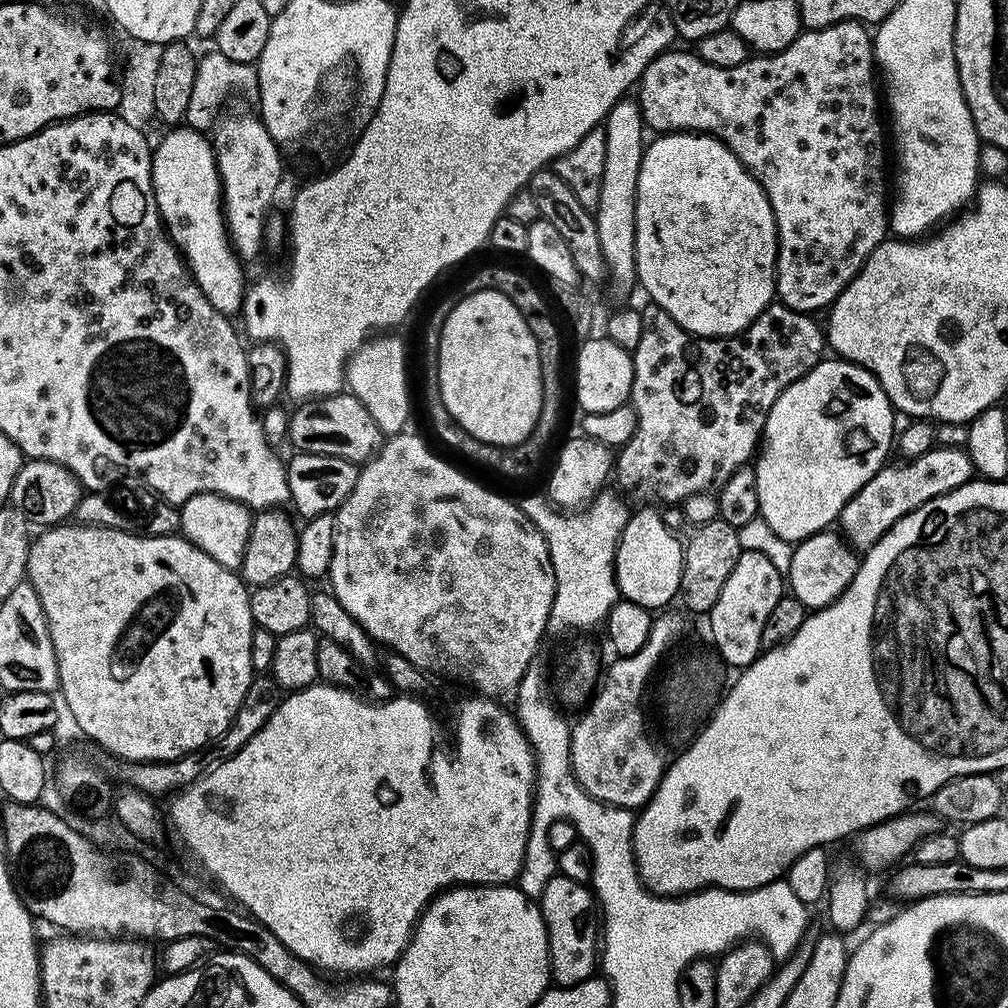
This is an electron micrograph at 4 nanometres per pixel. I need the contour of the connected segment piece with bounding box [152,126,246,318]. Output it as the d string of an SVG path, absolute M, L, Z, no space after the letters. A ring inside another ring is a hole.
M187 126L165 132L168 133L161 138L160 145L155 145L152 154L152 185L160 216L202 294L225 316L235 317L235 312L237 315L244 307L245 265L228 239L213 141L203 131Z

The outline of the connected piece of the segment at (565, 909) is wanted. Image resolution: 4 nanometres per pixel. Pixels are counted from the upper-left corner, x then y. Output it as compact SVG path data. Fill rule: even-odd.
M553 874L538 897L540 913L548 931L550 976L557 985L580 984L593 979L598 968L598 928L592 925L594 896L581 881Z

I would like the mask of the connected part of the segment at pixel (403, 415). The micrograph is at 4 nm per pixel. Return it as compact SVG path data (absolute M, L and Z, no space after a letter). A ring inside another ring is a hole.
M380 334L365 340L346 365L347 391L358 397L366 410L370 410L370 418L374 418L374 422L384 434L405 431L407 424L404 423L410 416L410 409L404 402L404 363L401 360L406 353L406 347L398 337L392 335L396 334Z

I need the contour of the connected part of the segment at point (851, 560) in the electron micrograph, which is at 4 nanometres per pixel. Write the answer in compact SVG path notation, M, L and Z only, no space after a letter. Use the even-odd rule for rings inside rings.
M825 530L799 541L791 556L790 570L786 573L786 582L791 595L798 598L810 610L824 608L832 604L848 588L857 573L859 557L835 531Z

